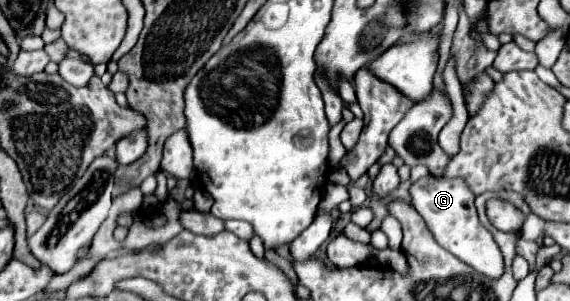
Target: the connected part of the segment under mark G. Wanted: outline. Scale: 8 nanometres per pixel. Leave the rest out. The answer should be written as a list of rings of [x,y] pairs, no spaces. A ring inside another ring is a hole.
[[[430,174],[412,182],[410,186],[412,206],[424,218],[434,238],[438,238],[438,244],[450,250],[456,258],[460,258],[468,266],[474,266],[474,270],[478,270],[480,274],[486,274],[488,278],[498,278],[504,272],[502,252],[498,250],[492,234],[480,224],[474,198],[476,196],[462,178],[446,178],[446,176],[438,178]]]

